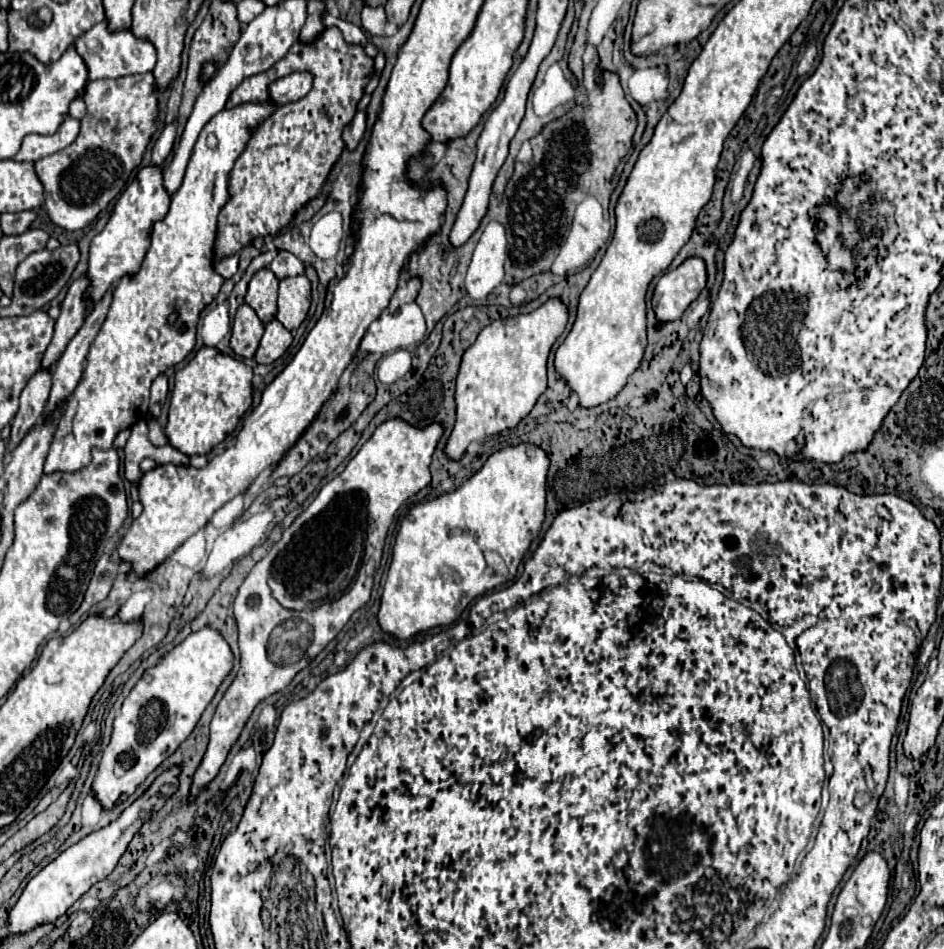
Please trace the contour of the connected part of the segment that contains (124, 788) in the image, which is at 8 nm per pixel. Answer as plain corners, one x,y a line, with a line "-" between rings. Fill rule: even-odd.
202,627
190,633
180,645
170,649
154,667
146,669
140,681
124,699
120,715
114,719
114,731
110,745
98,767
98,775
92,785
92,793
100,799
104,809
112,809
124,793
134,793
136,787
166,759
176,747
190,735
198,723
202,711
212,701
218,685
232,671
234,653
222,633
214,627
-
122,753
132,753
136,763
126,771
126,775
116,777
114,765
116,757

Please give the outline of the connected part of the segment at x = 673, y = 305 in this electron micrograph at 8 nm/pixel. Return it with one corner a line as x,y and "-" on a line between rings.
698,257
686,259
674,271
666,271
656,283
652,307
660,323
676,321
706,285
706,267

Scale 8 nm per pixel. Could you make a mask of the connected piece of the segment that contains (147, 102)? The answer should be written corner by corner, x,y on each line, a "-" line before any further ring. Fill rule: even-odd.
152,73
90,81
84,95
84,103
86,103
86,117
80,121
80,135
76,137
76,141
66,149
34,163
36,175
44,185
44,209
50,221
66,231
78,231
90,225
98,217
98,213
104,211
108,203
124,191
134,169
142,163
146,145
150,137
156,133
156,119
158,119
158,97

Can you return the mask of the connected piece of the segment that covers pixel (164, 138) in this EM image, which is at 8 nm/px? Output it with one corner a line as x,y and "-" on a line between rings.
166,125
164,131
160,133
160,137
156,139
154,143
154,149
152,149
152,165
160,167
164,165
164,161
168,159
170,151
172,151
172,145
174,145
174,137
176,137
176,125

